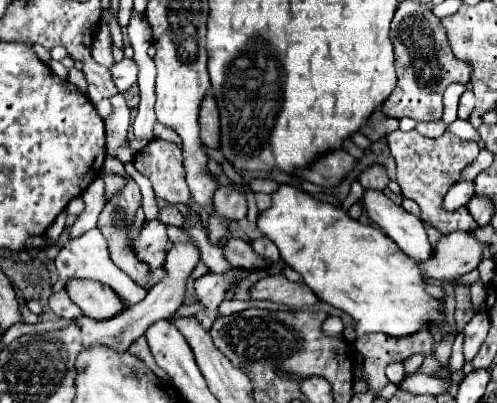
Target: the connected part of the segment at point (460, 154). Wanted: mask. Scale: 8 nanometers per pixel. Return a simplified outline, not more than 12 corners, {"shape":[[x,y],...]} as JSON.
{"shape":[[395,130],[397,184],[441,234],[471,232],[465,206],[443,196],[477,158],[477,142]]}

